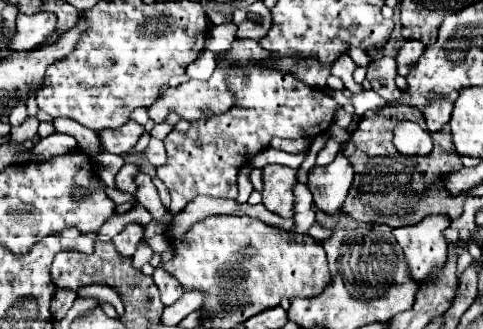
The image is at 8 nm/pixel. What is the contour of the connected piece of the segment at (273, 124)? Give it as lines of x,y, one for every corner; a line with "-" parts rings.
237,40
233,44
233,48
225,52
225,56
231,62
229,86
237,96
235,106
231,110
227,110
227,114
219,114
219,116
211,116
211,118
201,118
199,122
191,122
191,128
185,134
173,130
163,140
169,160
165,166
157,168
157,178
161,178
163,184
171,192
171,214
181,212
195,196
237,198
237,172
239,172
239,168
243,164
247,164
249,160
253,160
255,154
265,150
273,136
279,136
279,138
313,138
311,134
317,132
317,128
321,126
321,120
325,120
325,118
329,120
329,112
333,114
333,104
335,104
335,110
339,106
337,102
333,102
333,96
329,96
329,92
315,90
315,88
303,84
301,80
293,78
291,74
283,74
279,70
257,66
257,64
253,68
247,68
249,60
257,62
257,58
267,56
267,50
263,50
257,42

